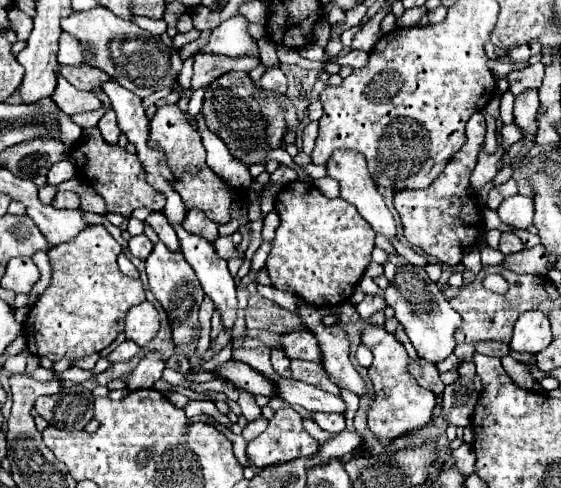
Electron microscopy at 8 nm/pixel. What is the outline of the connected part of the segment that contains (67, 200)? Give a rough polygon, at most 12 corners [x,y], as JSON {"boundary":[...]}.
{"boundary":[[57,192],[51,204],[55,208],[79,208],[75,192]]}

